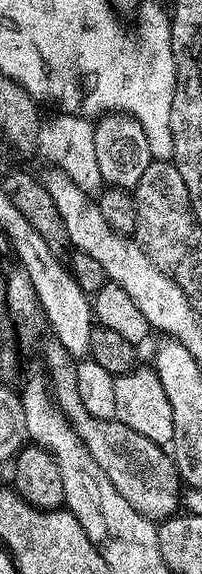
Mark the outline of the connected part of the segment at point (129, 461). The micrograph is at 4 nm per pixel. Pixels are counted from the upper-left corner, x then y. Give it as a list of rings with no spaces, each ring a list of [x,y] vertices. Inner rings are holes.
[[[48,344],[45,371],[55,402],[87,447],[93,462],[97,462],[97,466],[105,472],[105,478],[117,486],[117,494],[121,494],[121,498],[125,498],[125,502],[129,502],[129,506],[142,516],[162,522],[168,516],[176,515],[181,508],[181,481],[174,459],[160,445],[149,442],[118,420],[98,420],[89,415],[85,406],[81,406],[81,398],[77,394],[73,357],[60,344]]]

